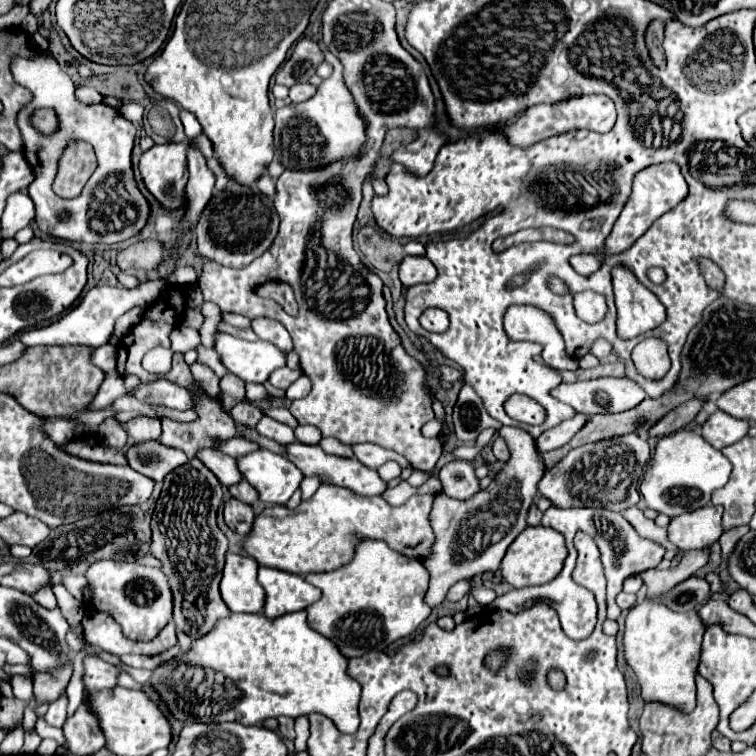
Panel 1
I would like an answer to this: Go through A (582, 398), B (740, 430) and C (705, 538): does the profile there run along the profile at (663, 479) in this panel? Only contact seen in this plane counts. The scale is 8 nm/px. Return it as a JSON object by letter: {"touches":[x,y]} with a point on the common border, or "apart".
{"A":"apart","B":{"touches":[708,442]},"C":{"touches":[691,511]}}

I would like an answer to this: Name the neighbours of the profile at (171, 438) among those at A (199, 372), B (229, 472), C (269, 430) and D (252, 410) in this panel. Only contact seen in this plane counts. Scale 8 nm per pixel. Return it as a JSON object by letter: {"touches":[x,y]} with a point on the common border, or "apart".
{"A":{"touches":[213,399]},"B":{"touches":[200,448]},"C":"apart","D":{"touches":[231,418]}}

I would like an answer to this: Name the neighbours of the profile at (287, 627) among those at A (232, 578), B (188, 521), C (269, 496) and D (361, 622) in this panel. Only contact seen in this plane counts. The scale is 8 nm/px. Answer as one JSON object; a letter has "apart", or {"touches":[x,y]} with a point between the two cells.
{"A":{"touches":[246,612]},"B":{"touches":[211,627]},"C":"apart","D":{"touches":[324,636]}}

